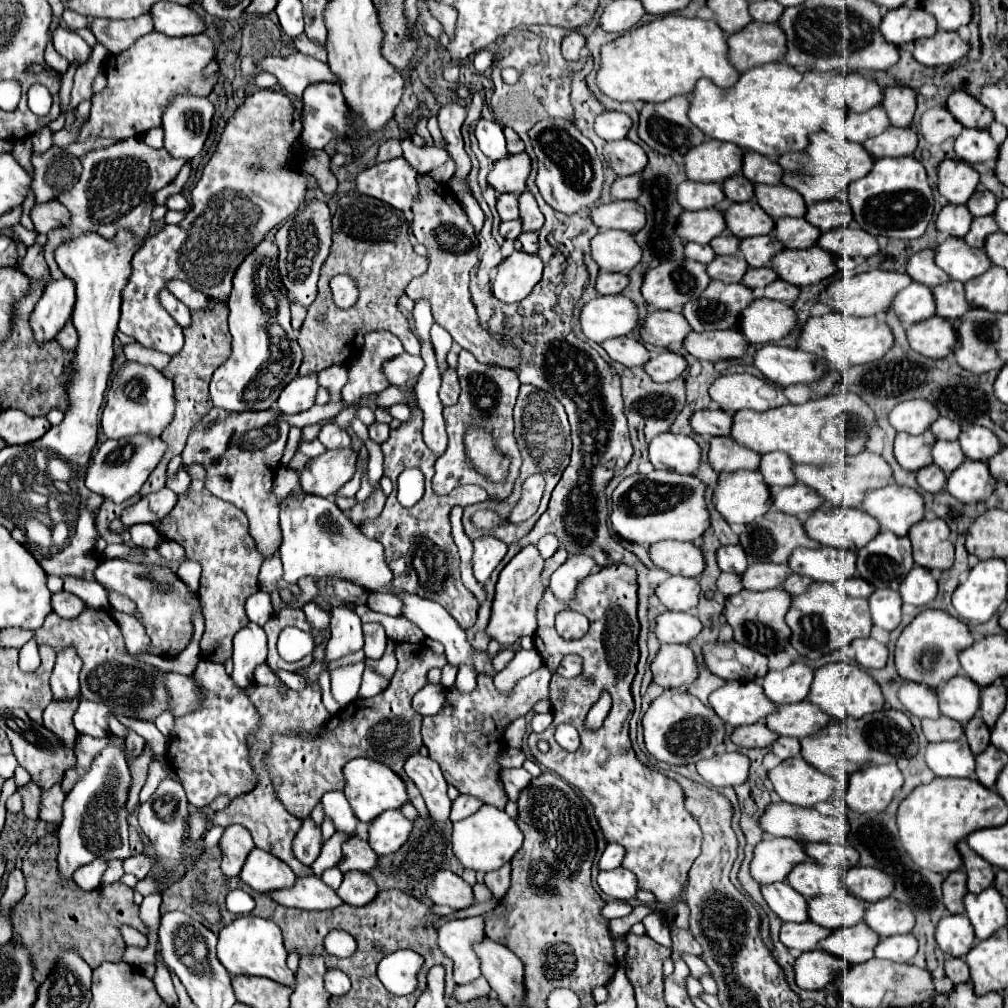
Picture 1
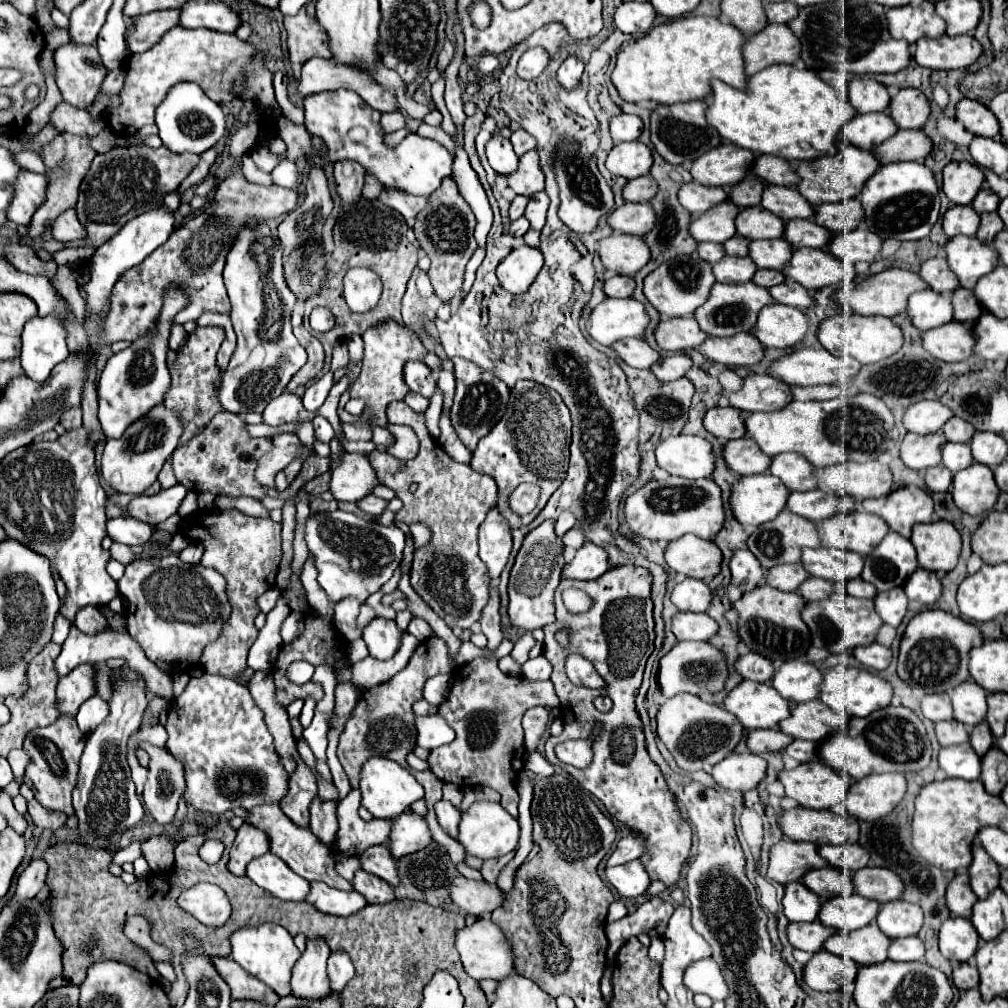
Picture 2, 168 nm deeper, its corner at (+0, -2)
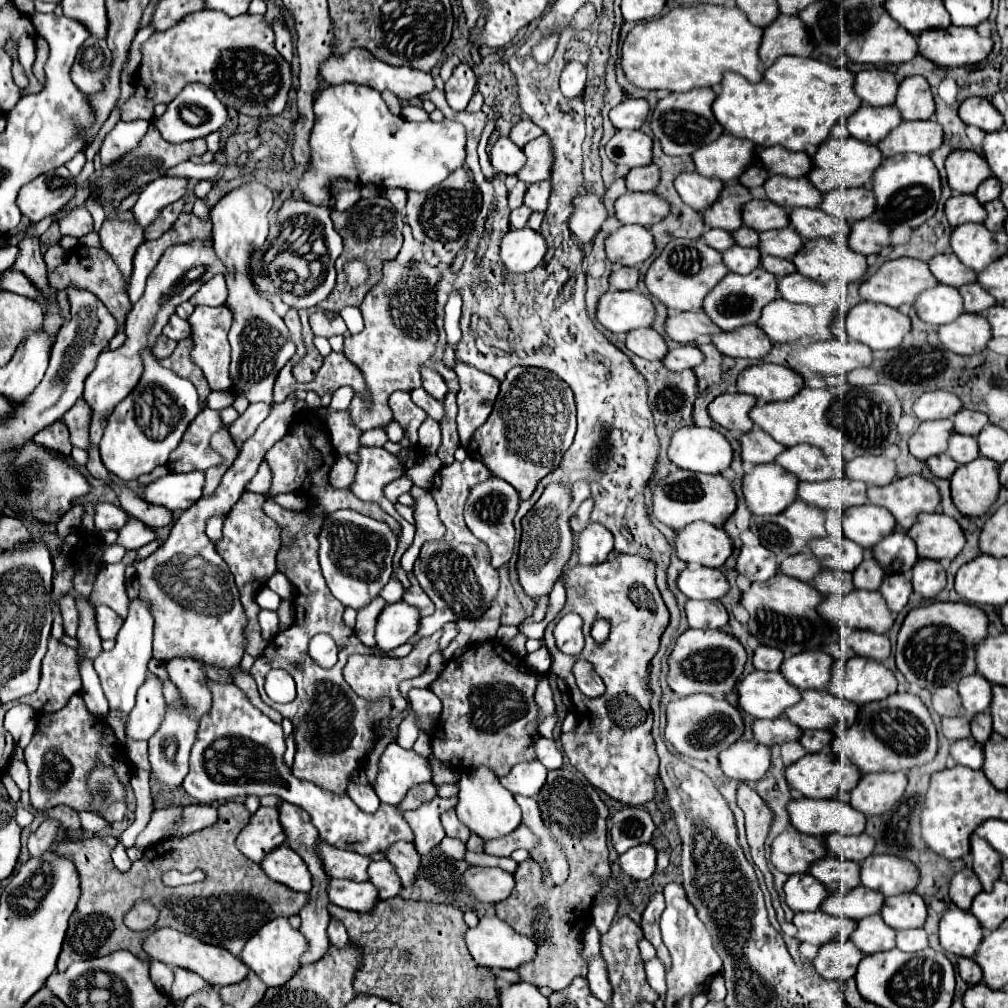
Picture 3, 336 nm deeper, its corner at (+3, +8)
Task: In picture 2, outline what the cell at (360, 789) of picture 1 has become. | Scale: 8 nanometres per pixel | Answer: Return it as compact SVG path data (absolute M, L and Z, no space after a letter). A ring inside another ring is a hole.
M371 758L367 764L363 764L359 790L361 806L365 806L373 818L393 818L395 814L405 812L415 800L423 798L423 786L405 768L387 758Z

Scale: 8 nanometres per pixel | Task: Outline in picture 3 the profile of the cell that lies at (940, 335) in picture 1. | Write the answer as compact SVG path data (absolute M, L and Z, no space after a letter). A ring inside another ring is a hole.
M960 314L958 320L940 326L940 342L956 354L978 354L992 338L992 328L982 314Z

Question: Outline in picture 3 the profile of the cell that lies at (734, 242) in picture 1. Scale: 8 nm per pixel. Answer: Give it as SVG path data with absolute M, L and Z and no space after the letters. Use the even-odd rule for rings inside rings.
M742 226L742 228L734 230L732 236L734 236L734 240L736 240L738 246L752 246L752 248L758 248L758 246L760 246L760 236L758 236L758 232L752 230L752 228Z

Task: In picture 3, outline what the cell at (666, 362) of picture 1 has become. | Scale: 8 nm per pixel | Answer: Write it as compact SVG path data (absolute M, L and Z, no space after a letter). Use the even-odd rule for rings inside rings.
M680 346L676 350L670 350L666 356L664 356L664 366L668 370L674 370L674 372L680 372L680 370L688 370L688 368L696 368L700 362L704 360L704 354L696 348L696 346Z

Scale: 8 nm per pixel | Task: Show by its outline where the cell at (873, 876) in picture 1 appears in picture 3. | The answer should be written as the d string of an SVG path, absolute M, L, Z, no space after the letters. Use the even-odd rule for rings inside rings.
M882 854L868 856L862 862L860 880L862 886L870 890L878 890L884 896L894 896L900 892L912 892L916 882L920 882L920 872L906 858Z

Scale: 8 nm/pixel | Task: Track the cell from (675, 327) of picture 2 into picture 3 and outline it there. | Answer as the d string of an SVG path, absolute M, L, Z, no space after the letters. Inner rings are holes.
M702 310L674 312L666 320L666 334L680 344L692 344L698 336L712 336L718 332L720 328Z

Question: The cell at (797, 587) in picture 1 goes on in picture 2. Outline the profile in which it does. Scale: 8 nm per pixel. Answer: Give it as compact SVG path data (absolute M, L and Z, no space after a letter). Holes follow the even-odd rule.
M809 578L809 580L805 580L801 586L799 586L799 590L797 590L797 594L799 596L803 596L807 602L815 602L815 600L823 600L823 598L827 598L829 594L833 592L833 582L827 582L827 580L823 580L823 578Z

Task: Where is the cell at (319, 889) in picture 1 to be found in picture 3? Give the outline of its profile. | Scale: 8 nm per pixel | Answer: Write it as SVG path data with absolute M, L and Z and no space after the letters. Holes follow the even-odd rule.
M330 880L328 898L332 904L352 910L352 912L370 912L380 900L376 886L372 882L352 882L352 880Z

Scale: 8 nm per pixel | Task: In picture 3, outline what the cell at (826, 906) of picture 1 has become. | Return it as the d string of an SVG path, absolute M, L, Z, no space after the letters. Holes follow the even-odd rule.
M858 886L850 892L842 894L830 894L822 910L832 916L848 916L852 920L862 920L866 916L878 914L880 906L884 904L884 896L876 890L868 890L866 886Z

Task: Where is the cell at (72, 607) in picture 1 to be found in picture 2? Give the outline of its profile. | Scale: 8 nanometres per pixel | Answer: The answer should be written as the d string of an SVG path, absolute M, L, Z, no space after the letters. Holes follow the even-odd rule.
M83 606L75 616L75 626L85 634L97 634L109 624L97 606Z

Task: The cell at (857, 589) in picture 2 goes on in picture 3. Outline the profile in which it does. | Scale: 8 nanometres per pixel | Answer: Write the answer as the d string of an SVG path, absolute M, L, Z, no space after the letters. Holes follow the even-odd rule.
M870 558L864 560L856 570L854 570L854 586L864 588L864 590L878 590L880 582L884 578L884 570L880 570L880 564Z

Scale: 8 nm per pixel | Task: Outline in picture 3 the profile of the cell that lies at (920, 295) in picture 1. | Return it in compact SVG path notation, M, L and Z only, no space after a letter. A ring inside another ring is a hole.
M936 286L922 292L914 304L920 320L932 326L944 326L964 312L960 292L952 286Z

